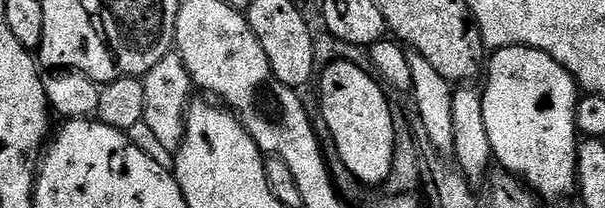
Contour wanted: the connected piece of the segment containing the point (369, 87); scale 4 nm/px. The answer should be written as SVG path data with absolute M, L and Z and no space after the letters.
M336 61L321 68L317 83L316 90L322 101L324 121L328 121L328 133L332 133L340 161L344 161L347 169L363 185L382 183L386 178L391 178L394 122L390 100L383 84L375 76L348 61Z

